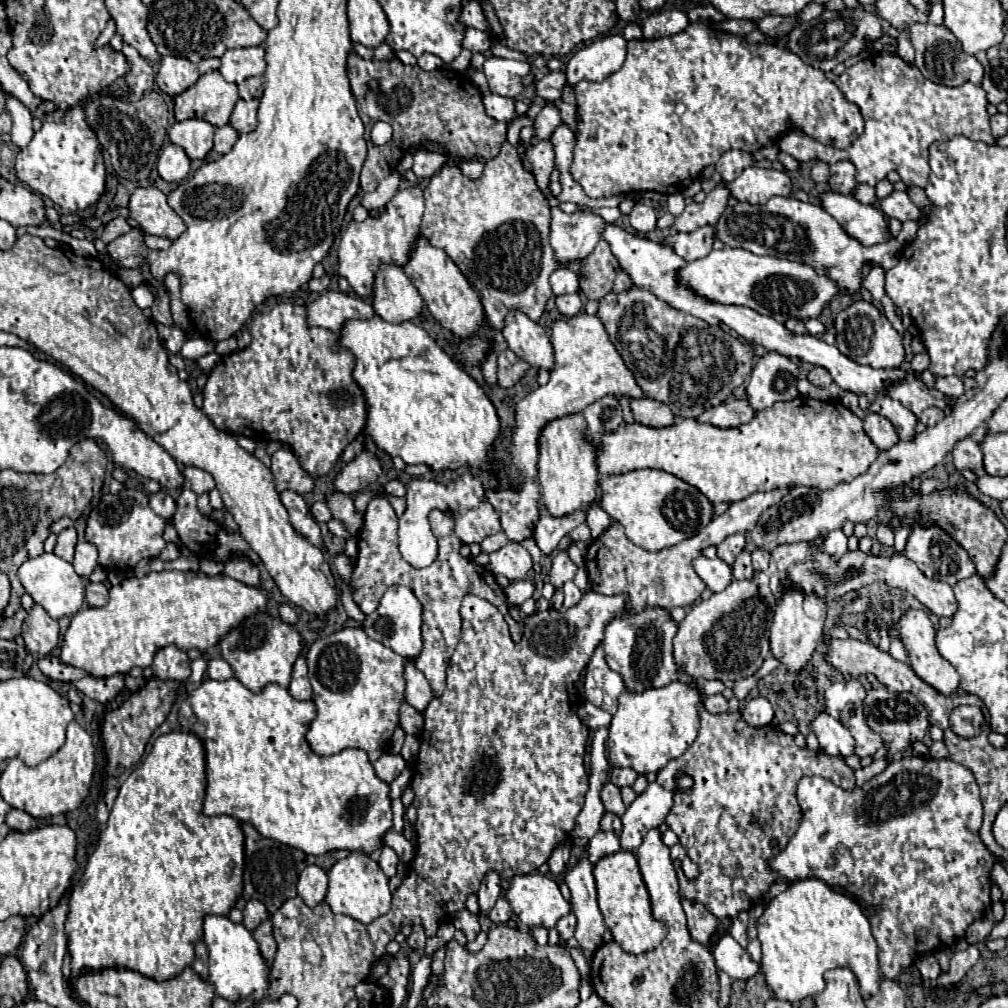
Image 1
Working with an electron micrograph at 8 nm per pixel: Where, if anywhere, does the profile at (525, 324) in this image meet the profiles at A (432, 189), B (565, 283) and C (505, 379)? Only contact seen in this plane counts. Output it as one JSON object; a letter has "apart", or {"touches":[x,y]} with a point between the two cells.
{"A":{"touches":[519,311]},"B":"apart","C":{"touches":[517,356]}}

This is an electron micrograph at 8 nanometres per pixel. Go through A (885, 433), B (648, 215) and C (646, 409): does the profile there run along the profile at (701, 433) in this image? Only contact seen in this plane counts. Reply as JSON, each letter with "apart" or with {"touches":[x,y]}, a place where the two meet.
{"A":{"touches":[869,437]},"B":"apart","C":{"touches":[654,427]}}

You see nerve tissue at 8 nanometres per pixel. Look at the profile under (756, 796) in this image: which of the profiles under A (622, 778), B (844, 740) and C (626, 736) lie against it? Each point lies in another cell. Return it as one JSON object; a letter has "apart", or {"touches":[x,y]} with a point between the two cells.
{"A":"apart","B":{"touches":[831,755]},"C":{"touches":[691,744]}}

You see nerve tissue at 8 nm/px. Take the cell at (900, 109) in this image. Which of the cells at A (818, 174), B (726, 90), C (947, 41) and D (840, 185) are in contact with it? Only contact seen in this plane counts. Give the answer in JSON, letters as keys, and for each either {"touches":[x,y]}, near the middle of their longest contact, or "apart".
{"A":{"touches":[821,161]},"B":{"touches":[825,143]},"C":{"touches":[942,83]},"D":{"touches":[851,163]}}

